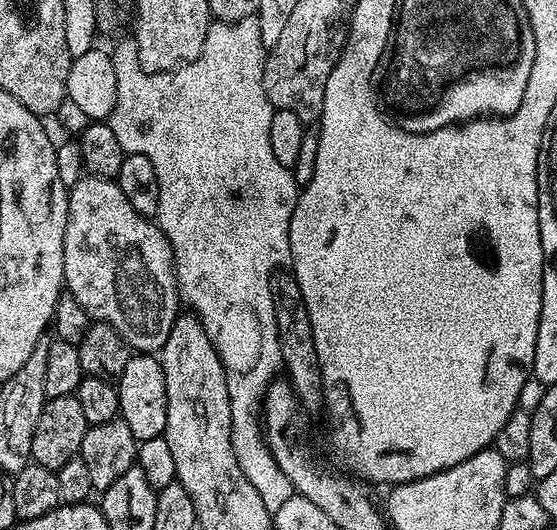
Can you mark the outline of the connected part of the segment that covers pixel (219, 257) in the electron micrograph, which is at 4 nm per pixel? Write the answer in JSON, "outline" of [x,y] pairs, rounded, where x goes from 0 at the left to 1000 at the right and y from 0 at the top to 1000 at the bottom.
{"outline":[[[458,30],[433,34],[433,42],[381,42],[368,64],[368,87],[357,108],[346,117],[329,121],[323,128],[314,128],[309,136],[260,134],[246,102],[246,79],[241,72],[228,72],[199,98],[199,115],[206,119],[210,132],[210,200],[203,200],[196,232],[203,253],[210,253],[210,268],[217,268],[223,289],[260,291],[260,298],[268,298],[268,306],[275,306],[275,321],[282,321],[282,351],[285,353],[282,421],[307,460],[314,481],[314,534],[334,579],[336,574],[343,579],[338,583],[355,596],[368,630],[375,630],[375,645],[382,645],[382,653],[397,675],[397,691],[404,698],[404,721],[411,728],[411,766],[415,768],[418,858],[425,862],[425,879],[433,879],[440,902],[447,902],[447,909],[454,915],[454,925],[461,925],[461,932],[469,932],[469,947],[476,947],[476,962],[483,962],[490,970],[497,962],[504,962],[504,955],[512,955],[512,947],[519,947],[519,940],[526,934],[526,923],[519,902],[512,902],[512,894],[504,894],[504,887],[479,842],[469,791],[472,749],[478,747],[487,719],[503,708],[508,683],[501,658],[501,617],[490,577],[487,530],[497,513],[494,504],[506,491],[510,496],[522,479],[519,419],[530,394],[530,383],[537,377],[540,355],[530,343],[528,323],[504,313],[504,306],[497,306],[496,294],[490,292],[490,274],[483,270],[483,228],[490,225],[494,206],[488,204],[472,160],[474,111],[476,92],[469,79],[469,49]]]}

